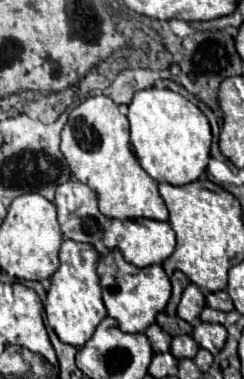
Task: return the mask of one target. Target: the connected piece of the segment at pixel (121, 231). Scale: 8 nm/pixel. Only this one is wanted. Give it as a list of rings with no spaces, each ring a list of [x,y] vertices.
[[[138,218],[138,220],[112,220],[110,228],[104,234],[104,246],[114,250],[118,248],[126,262],[134,264],[134,266],[152,266],[152,264],[162,264],[176,246],[176,234],[170,228],[168,222],[158,222],[158,220],[146,220],[146,218]]]

